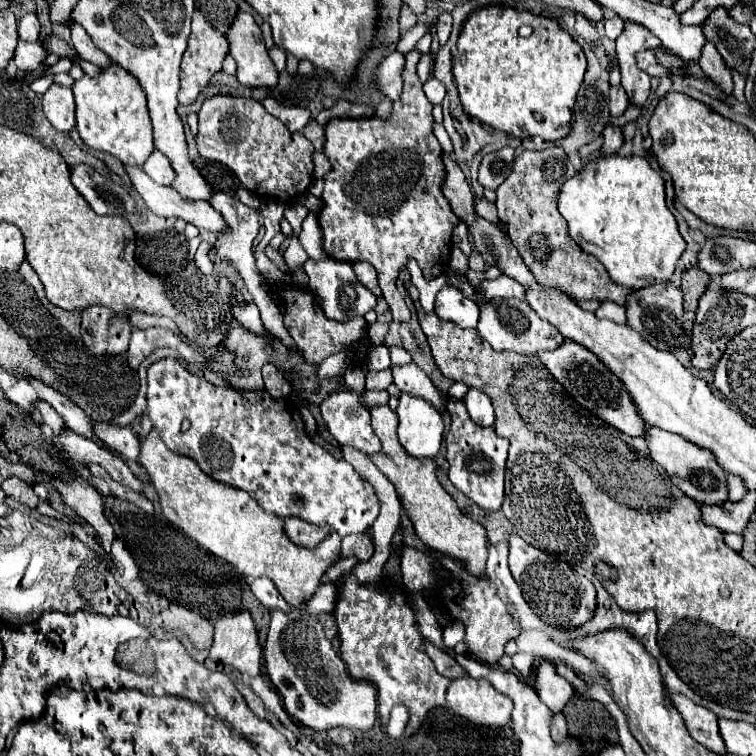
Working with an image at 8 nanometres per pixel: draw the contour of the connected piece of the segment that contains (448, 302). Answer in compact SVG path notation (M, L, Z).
M447 286L437 294L435 300L435 314L441 320L449 320L461 328L475 328L479 320L479 310L475 302L465 298L461 290Z

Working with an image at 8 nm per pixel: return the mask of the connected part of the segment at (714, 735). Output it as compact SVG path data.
M669 694L669 700L677 708L681 718L685 720L687 732L699 744L703 744L705 748L709 748L713 752L725 754L725 744L723 744L719 730L717 730L717 716L709 708L699 706L681 694Z

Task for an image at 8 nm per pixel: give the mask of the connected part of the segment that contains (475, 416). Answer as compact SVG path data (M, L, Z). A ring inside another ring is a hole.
M471 388L465 398L461 398L471 420L475 424L481 424L481 426L493 426L495 422L495 416L493 416L493 406L491 406L491 400L485 392L477 390L477 388Z

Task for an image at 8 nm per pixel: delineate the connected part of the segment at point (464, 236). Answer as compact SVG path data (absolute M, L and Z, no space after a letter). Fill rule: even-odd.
M463 222L455 228L451 242L453 242L453 246L457 246L465 256L471 256L471 242L469 242L469 234L467 234L467 226L465 226Z

